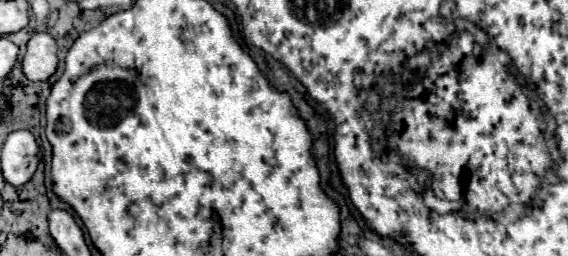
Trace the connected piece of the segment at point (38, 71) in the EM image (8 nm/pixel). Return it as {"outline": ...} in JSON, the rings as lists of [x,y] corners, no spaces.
{"outline":[[[34,33],[28,41],[28,51],[22,59],[24,75],[30,81],[46,81],[56,73],[58,45],[48,33]]]}

